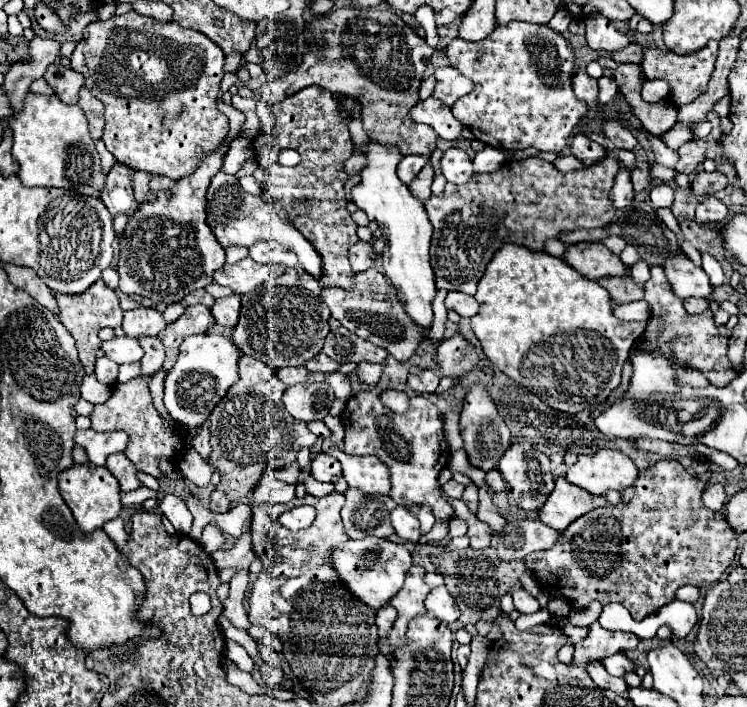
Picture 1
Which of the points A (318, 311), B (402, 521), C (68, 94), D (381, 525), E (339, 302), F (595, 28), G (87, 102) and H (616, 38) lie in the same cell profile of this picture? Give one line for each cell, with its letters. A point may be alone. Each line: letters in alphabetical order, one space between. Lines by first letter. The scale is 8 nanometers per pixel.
A
B
C
D
E
F H
G

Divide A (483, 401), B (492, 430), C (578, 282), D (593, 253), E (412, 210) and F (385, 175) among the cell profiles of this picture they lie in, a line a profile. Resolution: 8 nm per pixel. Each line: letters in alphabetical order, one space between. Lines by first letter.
A B
C
D
E F

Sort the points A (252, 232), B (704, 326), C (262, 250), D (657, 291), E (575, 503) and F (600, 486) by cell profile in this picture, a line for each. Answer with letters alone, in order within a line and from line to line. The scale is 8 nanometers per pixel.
A
B D
C
E
F

